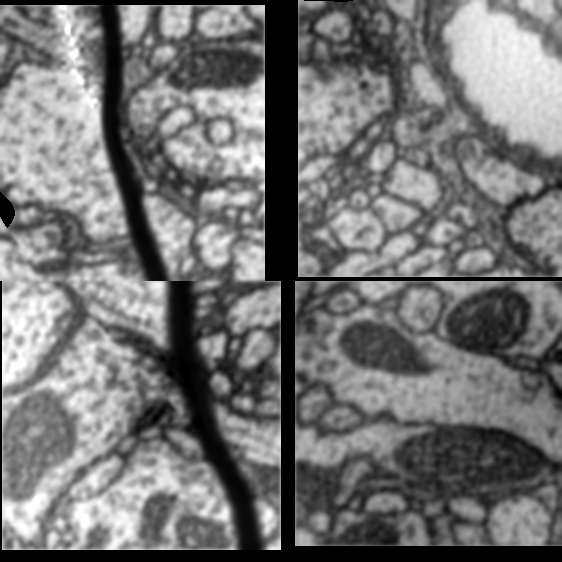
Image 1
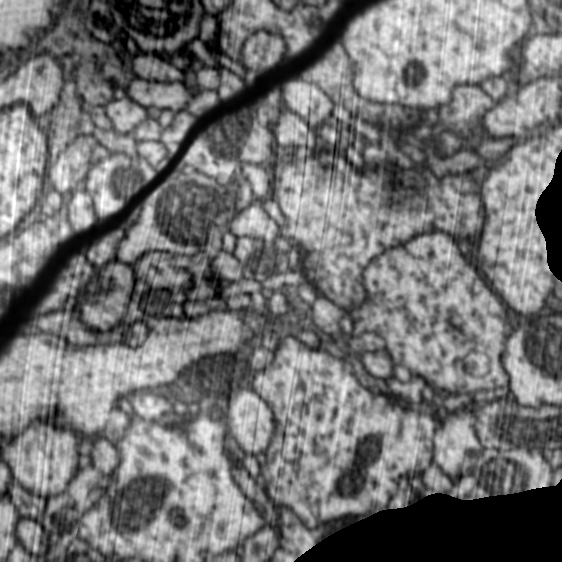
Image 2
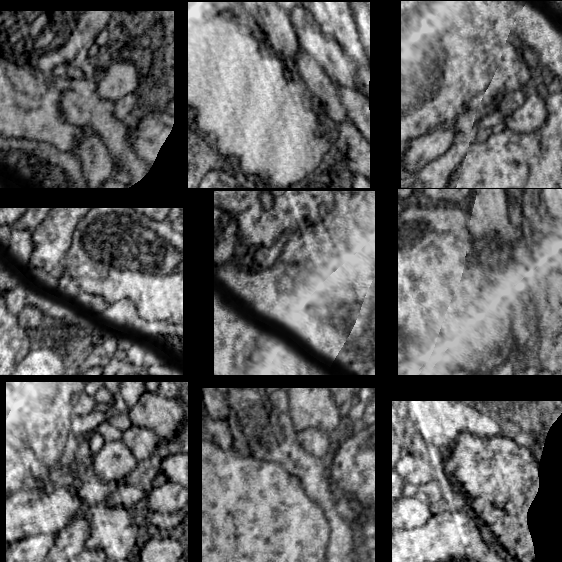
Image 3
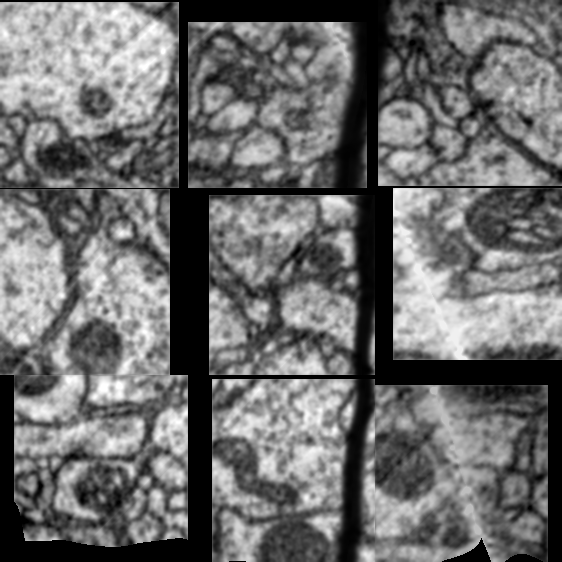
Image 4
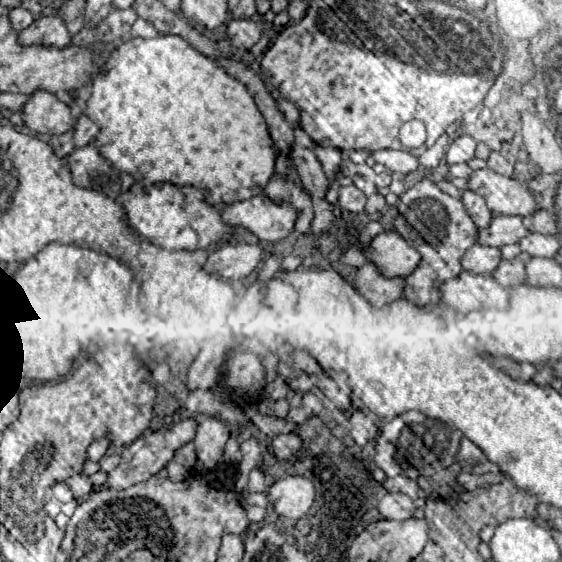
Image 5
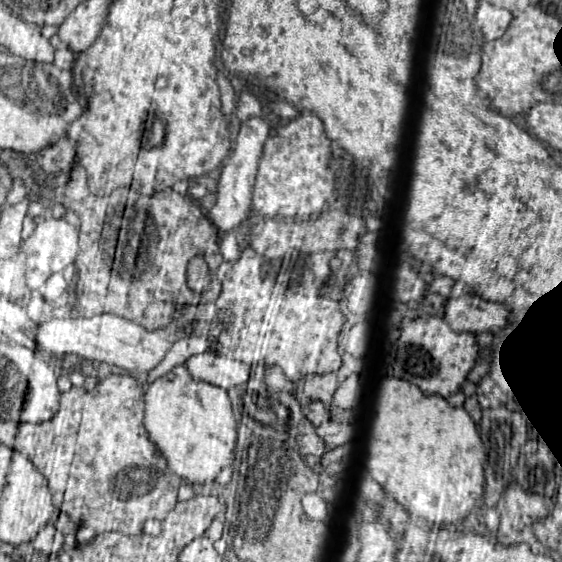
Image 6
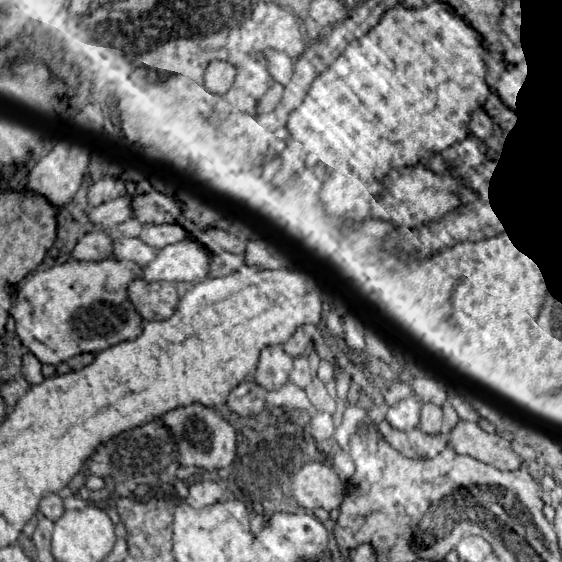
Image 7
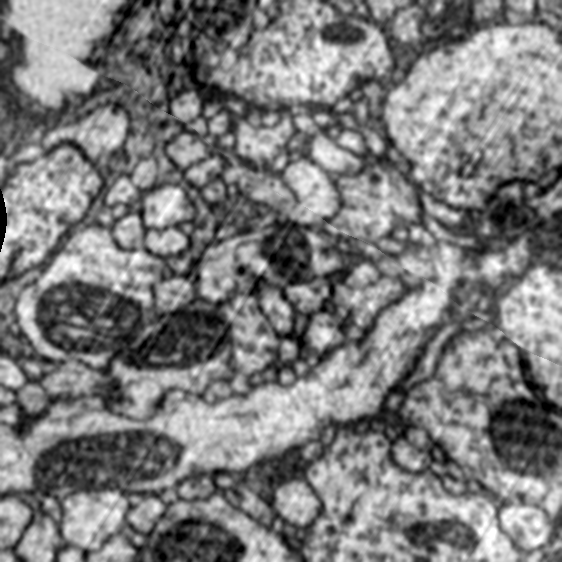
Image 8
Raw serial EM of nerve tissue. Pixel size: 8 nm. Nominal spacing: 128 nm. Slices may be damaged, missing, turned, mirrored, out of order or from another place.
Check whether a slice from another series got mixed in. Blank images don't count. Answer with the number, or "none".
6

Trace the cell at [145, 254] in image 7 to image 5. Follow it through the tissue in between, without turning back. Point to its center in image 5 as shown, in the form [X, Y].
[510, 274]

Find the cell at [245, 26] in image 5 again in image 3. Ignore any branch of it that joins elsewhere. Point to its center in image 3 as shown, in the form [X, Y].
[317, 444]

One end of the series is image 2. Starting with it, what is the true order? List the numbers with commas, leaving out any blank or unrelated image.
2, 4, 8, 3, 1, 7, 5

